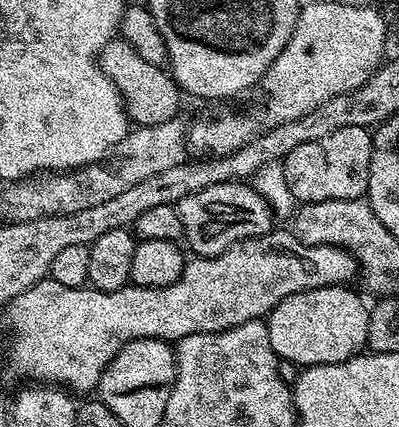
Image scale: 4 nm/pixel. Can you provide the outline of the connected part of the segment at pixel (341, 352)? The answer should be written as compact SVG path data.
M349 286L312 288L310 292L296 292L285 300L280 300L267 317L269 337L275 354L281 360L289 360L298 366L314 364L338 364L358 355L367 345L369 308Z

